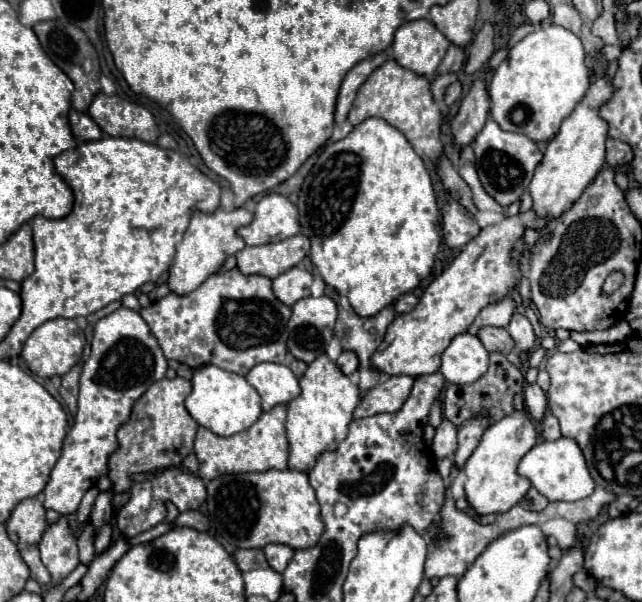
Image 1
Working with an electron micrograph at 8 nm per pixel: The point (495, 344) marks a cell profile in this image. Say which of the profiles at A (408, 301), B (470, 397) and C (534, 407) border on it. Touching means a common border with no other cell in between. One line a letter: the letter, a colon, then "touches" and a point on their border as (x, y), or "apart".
A: apart
B: touches (498, 352)
C: apart

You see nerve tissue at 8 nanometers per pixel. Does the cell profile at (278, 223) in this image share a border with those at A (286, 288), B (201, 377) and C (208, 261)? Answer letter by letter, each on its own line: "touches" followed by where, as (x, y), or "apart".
A: apart
B: apart
C: touches (244, 226)

